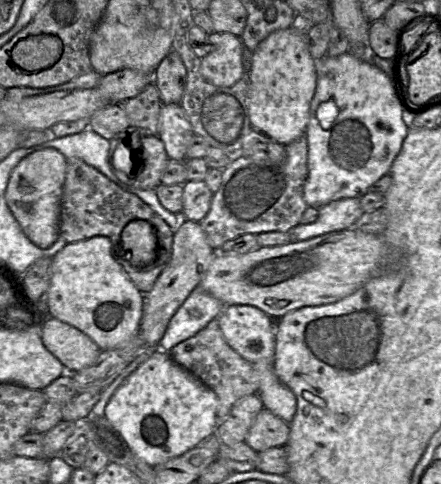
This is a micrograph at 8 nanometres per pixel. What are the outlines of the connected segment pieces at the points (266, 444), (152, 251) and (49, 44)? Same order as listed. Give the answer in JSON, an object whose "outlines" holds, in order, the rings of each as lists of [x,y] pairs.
{"outlines":[[[[264,408],[256,417],[246,443],[257,453],[273,447],[283,447],[290,436],[290,424]]],[[[146,220],[130,221],[121,235],[123,259],[132,267],[146,267],[158,260],[156,229]]],[[[41,34],[17,43],[11,53],[12,62],[25,72],[37,73],[59,61],[63,43],[58,36]]]]}

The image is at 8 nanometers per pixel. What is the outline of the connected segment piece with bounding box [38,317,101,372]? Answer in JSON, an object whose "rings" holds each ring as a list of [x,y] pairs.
{"rings":[[[47,317],[38,329],[45,348],[76,372],[92,365],[101,352],[82,331],[54,317]]]}

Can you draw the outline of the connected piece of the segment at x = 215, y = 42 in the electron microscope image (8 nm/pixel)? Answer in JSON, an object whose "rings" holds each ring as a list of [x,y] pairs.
{"rings":[[[213,32],[208,40],[212,51],[201,58],[200,72],[205,80],[218,87],[231,87],[244,75],[242,53],[244,45],[239,37],[227,32]]]}

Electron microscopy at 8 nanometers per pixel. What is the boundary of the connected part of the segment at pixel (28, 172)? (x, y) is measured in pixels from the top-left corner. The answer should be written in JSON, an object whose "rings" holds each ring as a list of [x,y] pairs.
{"rings":[[[46,148],[23,158],[12,170],[5,200],[29,240],[39,248],[49,248],[58,239],[61,199],[67,159],[58,150]]]}

